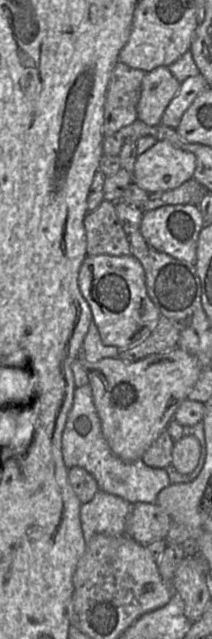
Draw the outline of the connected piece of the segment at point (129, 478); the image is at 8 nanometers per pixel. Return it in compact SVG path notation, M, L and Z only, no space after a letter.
M89 383L75 389L73 405L62 434L62 454L68 469L75 466L85 469L95 478L100 491L118 496L132 505L156 503L159 492L171 484L165 469L149 467L142 459L124 461L112 452L103 435Z

